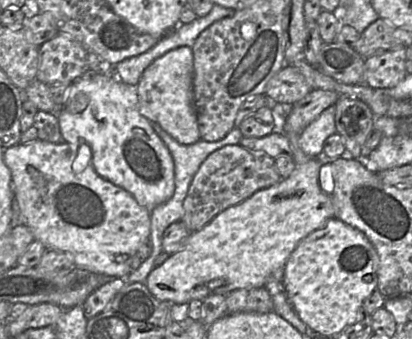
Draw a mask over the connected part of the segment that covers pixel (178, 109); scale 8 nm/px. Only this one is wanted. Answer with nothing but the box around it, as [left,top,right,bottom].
[136,46,200,145]

